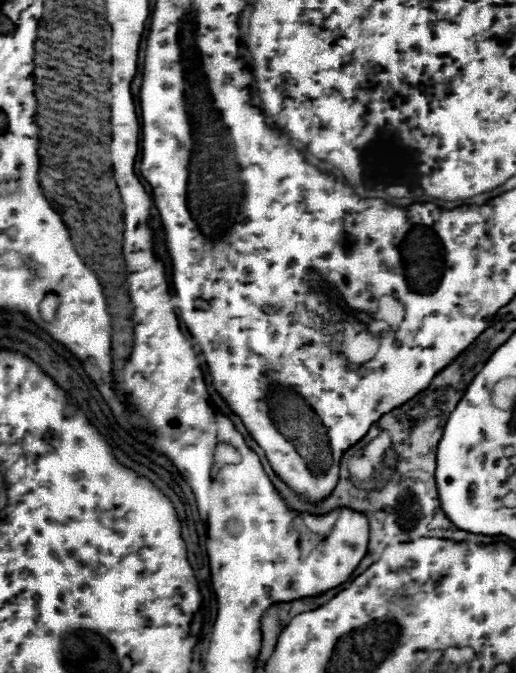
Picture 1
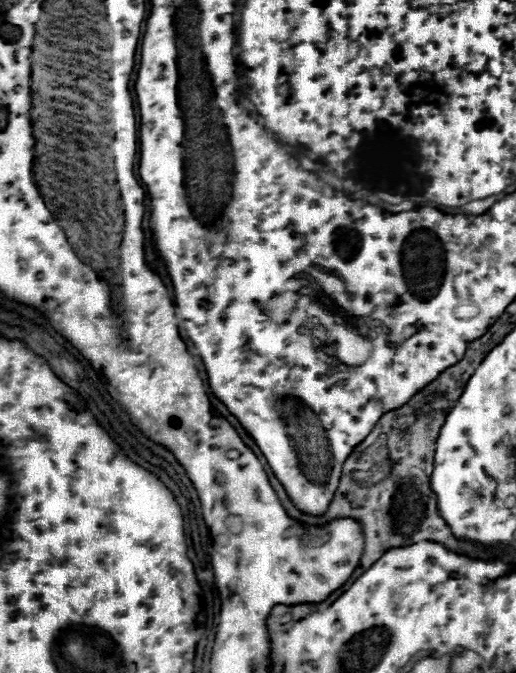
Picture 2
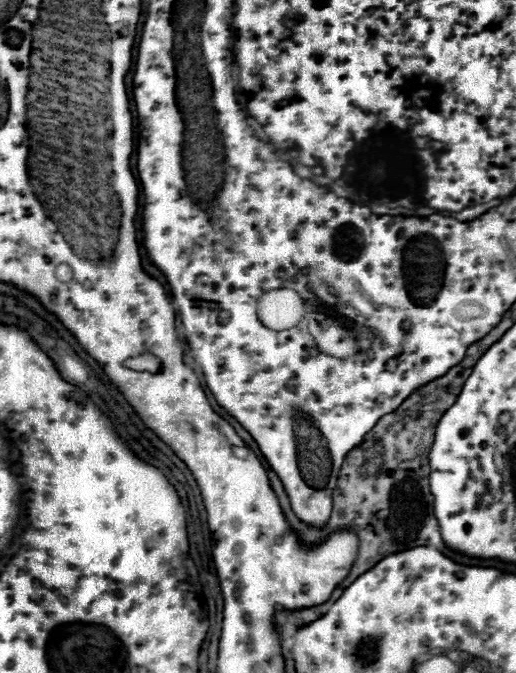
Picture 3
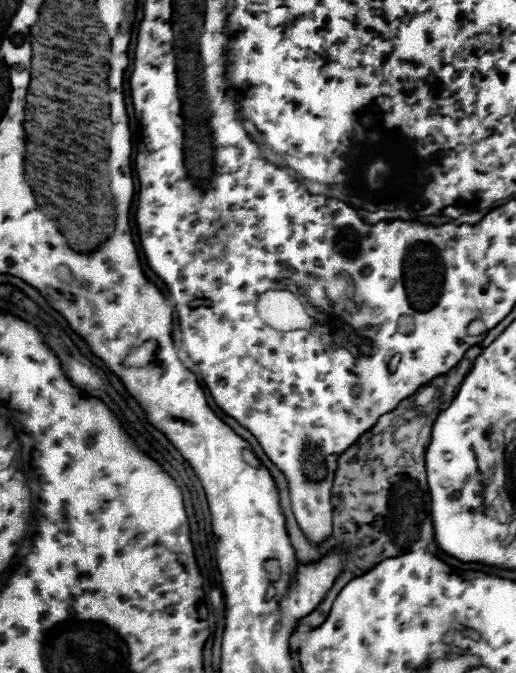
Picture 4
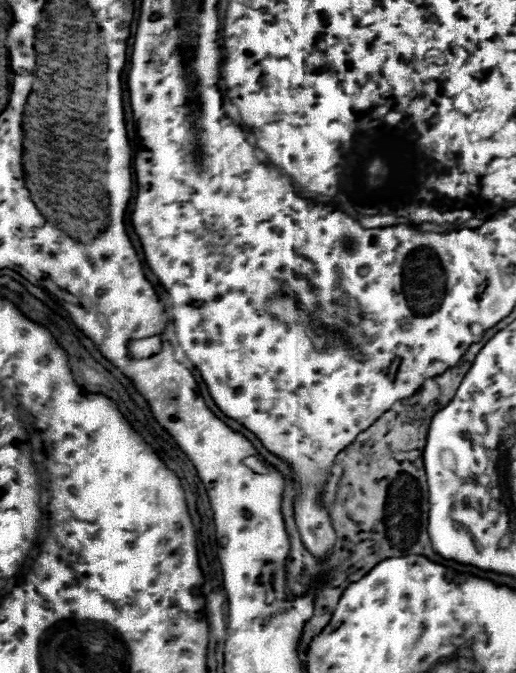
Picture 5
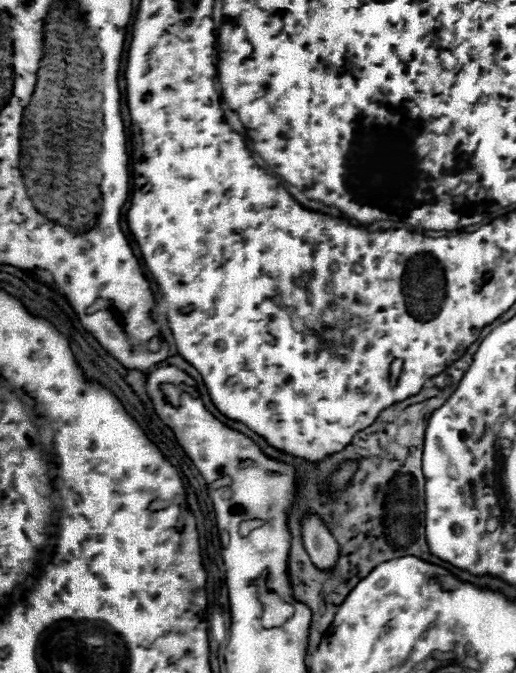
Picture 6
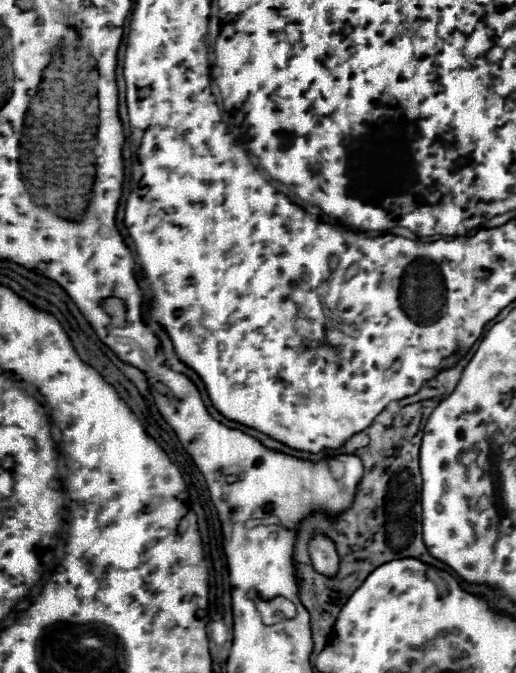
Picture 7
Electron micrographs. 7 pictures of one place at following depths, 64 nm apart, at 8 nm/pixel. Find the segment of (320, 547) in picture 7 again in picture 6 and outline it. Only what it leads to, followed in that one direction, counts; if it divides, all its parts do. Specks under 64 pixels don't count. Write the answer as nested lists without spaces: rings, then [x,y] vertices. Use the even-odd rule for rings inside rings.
[[[310,516],[304,522],[304,548],[310,554],[310,560],[320,570],[332,570],[338,560],[338,544],[330,536],[326,524],[318,516]]]

